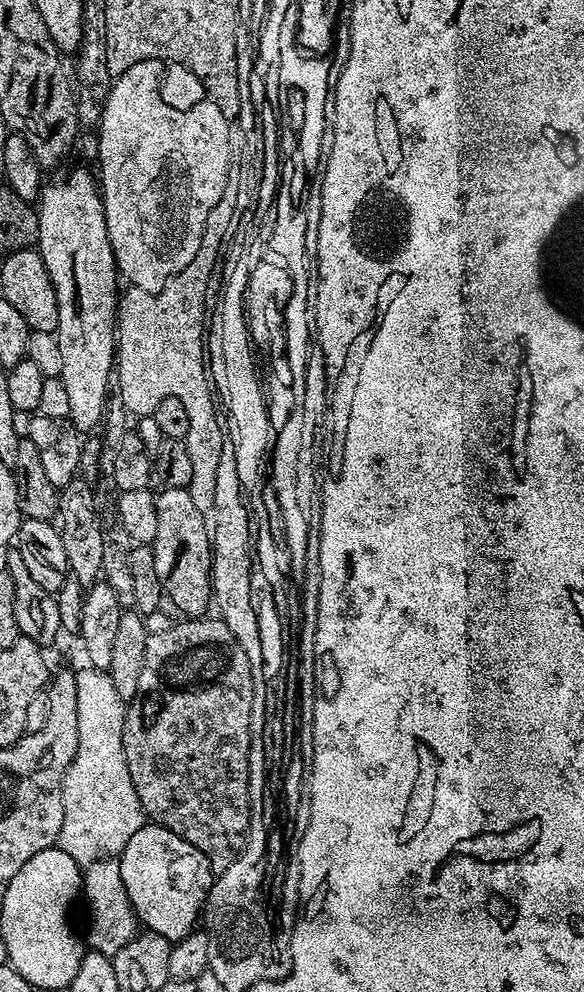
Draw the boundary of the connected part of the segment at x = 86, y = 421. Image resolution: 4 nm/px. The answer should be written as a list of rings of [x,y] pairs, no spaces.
[[[72,168],[61,180],[45,183],[38,197],[40,213],[40,242],[38,251],[42,262],[46,262],[46,270],[50,274],[50,282],[54,286],[54,294],[58,298],[58,326],[55,334],[58,338],[58,351],[62,353],[62,370],[59,376],[66,382],[70,414],[68,419],[81,433],[88,434],[100,424],[103,404],[107,398],[107,382],[114,375],[114,361],[118,347],[118,325],[116,309],[118,307],[118,291],[116,292],[116,259],[110,246],[110,238],[106,230],[104,217],[104,200],[98,191],[98,180],[84,168]]]

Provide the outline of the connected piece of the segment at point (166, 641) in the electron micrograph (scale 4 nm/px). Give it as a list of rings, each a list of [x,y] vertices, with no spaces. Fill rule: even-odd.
[[[192,618],[187,621],[188,629],[176,624],[173,628],[164,628],[161,632],[153,631],[148,637],[143,659],[142,674],[139,675],[137,693],[127,701],[122,726],[122,750],[126,754],[126,766],[130,774],[130,782],[138,794],[138,802],[142,802],[145,817],[151,823],[161,824],[166,830],[178,834],[178,838],[186,838],[190,846],[198,846],[212,867],[213,877],[221,876],[238,858],[244,849],[244,823],[247,823],[247,796],[245,796],[245,755],[249,753],[249,715],[252,694],[252,671],[250,662],[242,650],[242,646],[234,638],[230,626],[219,618]]]

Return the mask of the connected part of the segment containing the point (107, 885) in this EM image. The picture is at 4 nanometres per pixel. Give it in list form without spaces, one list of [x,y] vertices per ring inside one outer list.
[[[105,858],[103,860],[95,860],[93,864],[87,865],[82,872],[82,904],[84,900],[84,908],[88,911],[88,940],[86,936],[86,944],[89,949],[98,954],[106,954],[114,957],[118,954],[118,950],[122,950],[122,946],[126,946],[126,942],[130,942],[138,934],[138,917],[134,909],[132,909],[132,902],[130,899],[130,888],[126,883],[126,872],[122,867],[121,861],[116,858]]]

